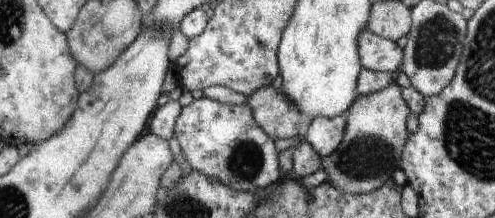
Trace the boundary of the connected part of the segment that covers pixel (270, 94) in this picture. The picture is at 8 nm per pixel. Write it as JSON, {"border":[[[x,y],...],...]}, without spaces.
{"border":[[[262,87],[255,90],[250,96],[247,96],[247,103],[252,111],[254,120],[258,123],[258,126],[273,140],[276,141],[279,138],[296,138],[298,130],[296,125],[300,120],[300,113],[297,106],[281,92],[280,89],[273,87]]]}

